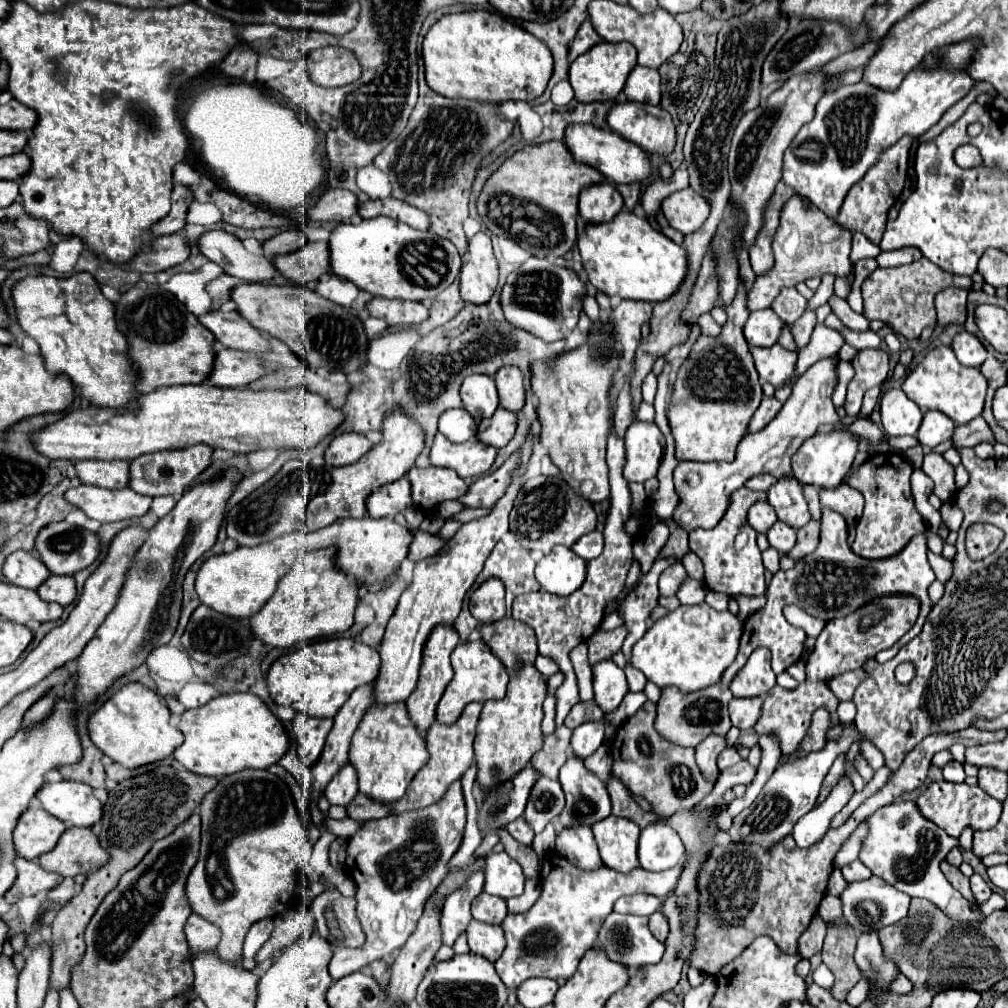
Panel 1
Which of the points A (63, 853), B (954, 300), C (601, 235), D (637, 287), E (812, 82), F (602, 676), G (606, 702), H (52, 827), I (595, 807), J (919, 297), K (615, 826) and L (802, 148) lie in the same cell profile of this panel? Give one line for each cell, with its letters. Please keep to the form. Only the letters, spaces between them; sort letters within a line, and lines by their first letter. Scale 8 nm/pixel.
A
B
C D
E
F G
H
I
J
K
L

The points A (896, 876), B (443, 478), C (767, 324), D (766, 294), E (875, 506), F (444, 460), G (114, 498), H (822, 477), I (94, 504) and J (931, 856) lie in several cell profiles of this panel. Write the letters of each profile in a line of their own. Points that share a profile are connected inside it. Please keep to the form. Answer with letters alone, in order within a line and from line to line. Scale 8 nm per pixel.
A J
B
C
D
E
F
G I
H

